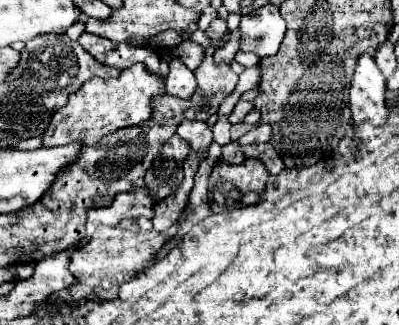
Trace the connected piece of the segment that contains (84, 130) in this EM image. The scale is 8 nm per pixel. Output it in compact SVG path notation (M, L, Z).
M142 63L124 69L116 79L92 77L80 87L80 91L70 95L66 107L58 109L50 117L50 123L42 133L42 145L44 147L66 145L76 139L84 139L84 145L96 145L104 135L114 133L116 129L138 125L150 119L152 115L150 97L160 93L164 93L164 81L148 73Z

